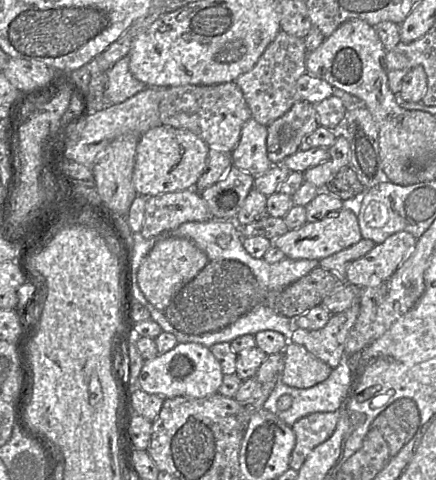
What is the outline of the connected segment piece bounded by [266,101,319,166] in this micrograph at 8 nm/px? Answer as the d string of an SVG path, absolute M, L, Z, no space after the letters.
M297 101L281 117L267 126L267 156L273 165L281 164L288 156L299 151L301 142L319 126L314 105L306 101Z

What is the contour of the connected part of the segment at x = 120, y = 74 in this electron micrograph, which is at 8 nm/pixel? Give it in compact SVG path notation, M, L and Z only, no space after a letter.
M127 54L107 72L105 107L121 104L145 88L146 85L131 74Z

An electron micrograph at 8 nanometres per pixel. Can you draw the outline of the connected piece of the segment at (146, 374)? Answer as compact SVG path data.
M178 343L170 351L145 360L138 379L139 387L147 393L163 398L203 398L218 392L224 374L221 364L209 347L199 343Z

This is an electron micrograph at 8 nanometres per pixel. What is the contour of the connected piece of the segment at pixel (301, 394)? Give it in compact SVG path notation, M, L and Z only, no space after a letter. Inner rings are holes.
M344 352L339 365L334 368L329 377L313 387L308 389L293 388L278 381L265 401L263 408L273 414L276 414L287 425L292 426L297 420L315 412L334 412L340 411L350 388L354 372L354 356ZM281 396L291 396L292 405L288 409L278 408L278 400Z

